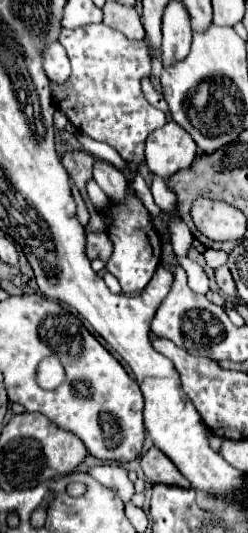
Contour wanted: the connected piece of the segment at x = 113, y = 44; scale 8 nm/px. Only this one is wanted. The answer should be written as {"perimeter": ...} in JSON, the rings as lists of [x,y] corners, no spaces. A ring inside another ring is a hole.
{"perimeter":[[[91,24],[75,30],[63,28],[59,42],[71,60],[71,76],[63,86],[51,86],[55,104],[65,110],[77,130],[93,140],[107,142],[123,160],[141,162],[145,158],[145,138],[167,122],[165,114],[151,106],[141,92],[141,78],[151,74],[151,58],[145,40],[129,40],[119,30]],[[111,100],[117,102],[117,110],[111,108]]]}

